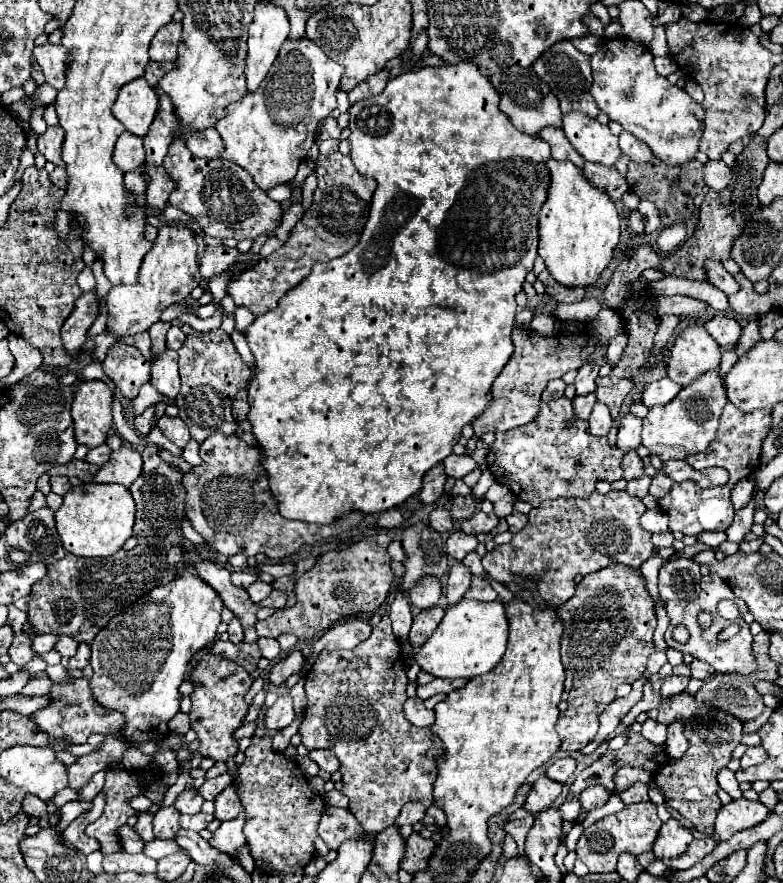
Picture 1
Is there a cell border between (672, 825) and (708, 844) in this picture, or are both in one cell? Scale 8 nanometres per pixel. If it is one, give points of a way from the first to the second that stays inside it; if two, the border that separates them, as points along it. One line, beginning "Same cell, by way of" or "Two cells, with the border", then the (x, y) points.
Two cells, with the border (661, 859), (674, 859), (676, 856), (680, 856), (694, 839)

